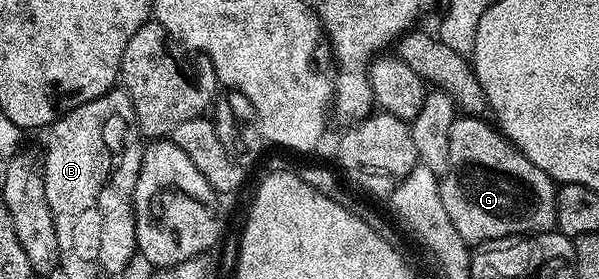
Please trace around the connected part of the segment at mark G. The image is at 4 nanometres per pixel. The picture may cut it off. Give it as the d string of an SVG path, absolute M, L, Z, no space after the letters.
M459 116L447 132L447 160L439 181L443 208L447 208L451 224L455 224L455 232L459 232L465 242L484 244L512 239L512 234L552 231L557 224L557 191L553 179L543 172L543 168L535 168L535 164L531 164L492 121L485 121L484 117Z

